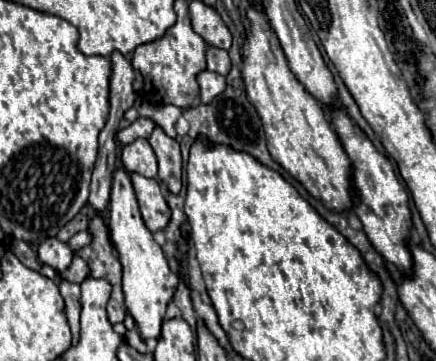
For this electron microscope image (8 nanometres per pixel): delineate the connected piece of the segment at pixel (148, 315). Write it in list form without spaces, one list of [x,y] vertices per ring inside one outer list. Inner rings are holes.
[[[118,168],[112,178],[108,228],[110,228],[110,240],[116,246],[118,258],[122,264],[122,290],[124,290],[126,310],[134,318],[142,340],[148,340],[148,338],[158,340],[162,316],[164,316],[166,306],[172,300],[172,294],[178,286],[178,276],[168,268],[168,260],[166,260],[162,248],[154,242],[152,232],[144,226],[134,188],[132,188],[128,172],[124,168]]]

